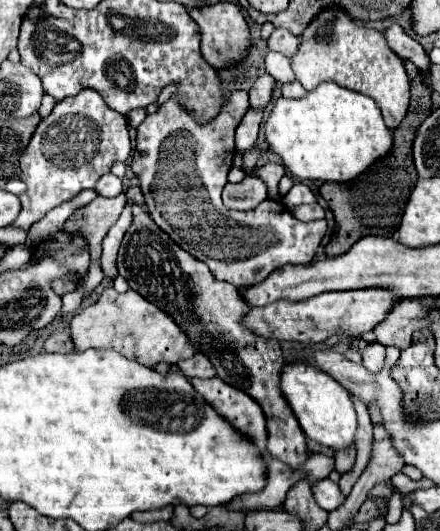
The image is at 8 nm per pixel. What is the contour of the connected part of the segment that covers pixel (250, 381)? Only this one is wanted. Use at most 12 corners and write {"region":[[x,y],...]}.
{"region":[[139,205],[117,271],[181,327],[217,377],[261,403],[269,455],[309,457],[281,393],[279,341],[249,303]]}

